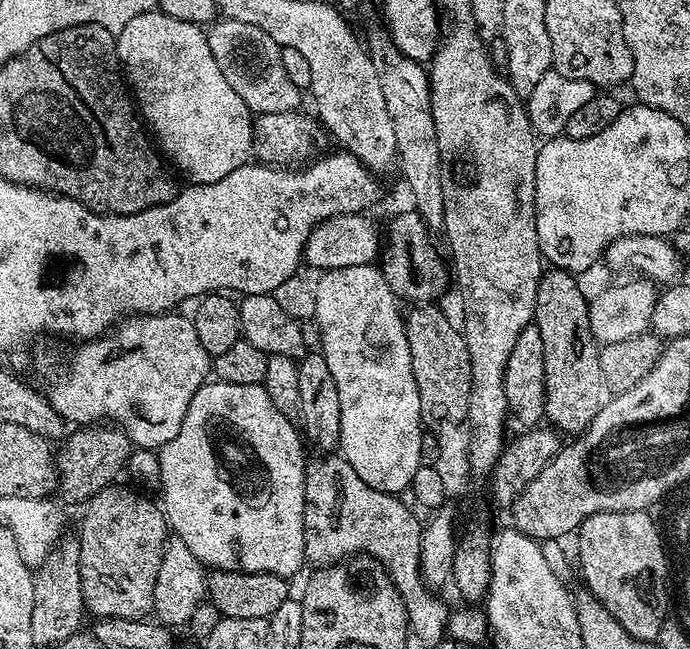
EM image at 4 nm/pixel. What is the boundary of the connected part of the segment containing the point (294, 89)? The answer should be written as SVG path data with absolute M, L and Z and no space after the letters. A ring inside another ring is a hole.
M220 18L207 29L208 45L214 54L214 62L226 74L226 82L254 114L282 114L294 112L301 107L302 89L290 82L286 69L282 67L281 47L270 34L249 26L246 22Z

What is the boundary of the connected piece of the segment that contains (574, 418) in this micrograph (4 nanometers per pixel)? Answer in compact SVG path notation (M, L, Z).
M552 268L541 275L533 319L544 347L544 414L547 423L561 434L585 432L606 400L599 365L601 345L590 330L588 305L571 273Z

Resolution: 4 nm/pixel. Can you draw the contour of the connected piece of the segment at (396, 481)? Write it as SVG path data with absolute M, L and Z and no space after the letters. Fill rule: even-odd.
M377 265L339 267L338 270L323 273L319 278L314 284L313 319L320 330L320 353L326 358L326 366L337 383L338 402L342 409L338 445L340 454L372 489L401 495L411 487L414 475L421 466L424 423L412 372L405 319L398 310L398 298L390 290L383 271Z

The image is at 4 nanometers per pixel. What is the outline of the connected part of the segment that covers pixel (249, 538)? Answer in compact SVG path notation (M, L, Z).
M206 382L200 387L198 394L194 394L194 398L186 410L186 418L182 418L182 430L178 430L178 434L174 434L174 438L170 438L170 442L166 442L163 448L159 449L158 452L160 461L158 483L160 482L160 492L164 495L164 500L162 499L162 507L164 509L164 518L168 521L171 535L177 540L186 542L186 546L190 546L194 558L198 558L201 564L207 566L209 569L219 570L221 572L265 572L266 574L292 578L292 575L294 575L300 567L305 567L306 564L304 559L304 469L306 467L306 455L304 456L303 447L305 448L305 445L302 443L302 436L298 431L297 425L293 423L286 414L282 414L282 410L278 410L278 406L274 406L274 402L270 402L270 394L266 394L263 384L240 386L219 382Z

